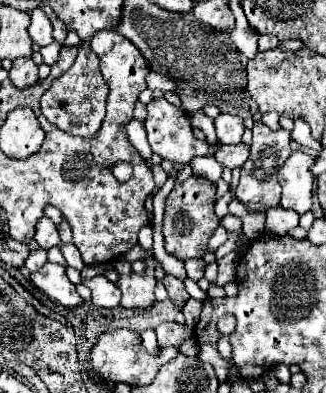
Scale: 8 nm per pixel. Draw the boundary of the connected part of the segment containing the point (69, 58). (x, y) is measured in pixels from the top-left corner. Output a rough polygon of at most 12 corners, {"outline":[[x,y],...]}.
{"outline":[[62,48],[52,72],[64,72],[64,66],[72,66],[78,48]]}

